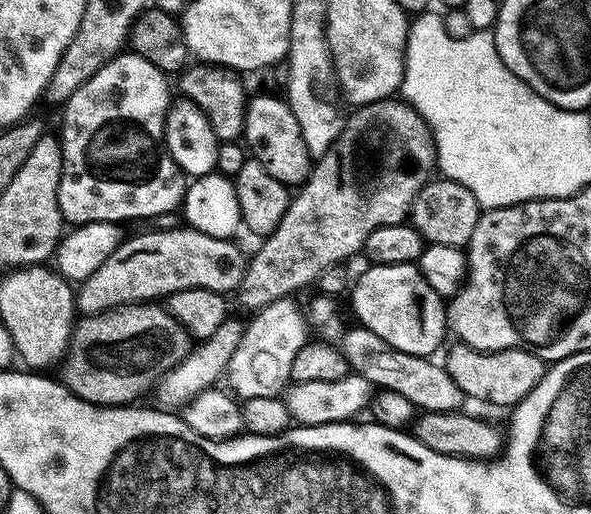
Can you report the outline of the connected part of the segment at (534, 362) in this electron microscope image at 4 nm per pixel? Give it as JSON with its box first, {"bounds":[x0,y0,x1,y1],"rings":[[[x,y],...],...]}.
{"bounds":[442,344,546,406],"rings":[[[463,344],[450,346],[447,347],[448,355],[442,358],[450,380],[454,380],[469,399],[477,398],[492,406],[515,406],[525,398],[530,388],[534,388],[534,384],[538,384],[546,369],[543,360],[525,350],[475,350]]]}

